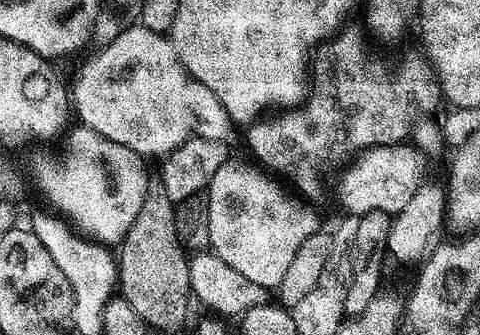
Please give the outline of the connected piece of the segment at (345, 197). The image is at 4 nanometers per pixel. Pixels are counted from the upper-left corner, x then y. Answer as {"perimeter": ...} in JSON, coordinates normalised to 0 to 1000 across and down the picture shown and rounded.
{"perimeter":[[[856,430],[779,436],[775,448],[756,451],[706,531],[708,609],[731,645],[779,627],[792,627],[817,645],[833,639],[844,609],[860,597],[860,573],[869,573],[869,561],[877,552],[873,472],[877,475],[875,451]]]}

